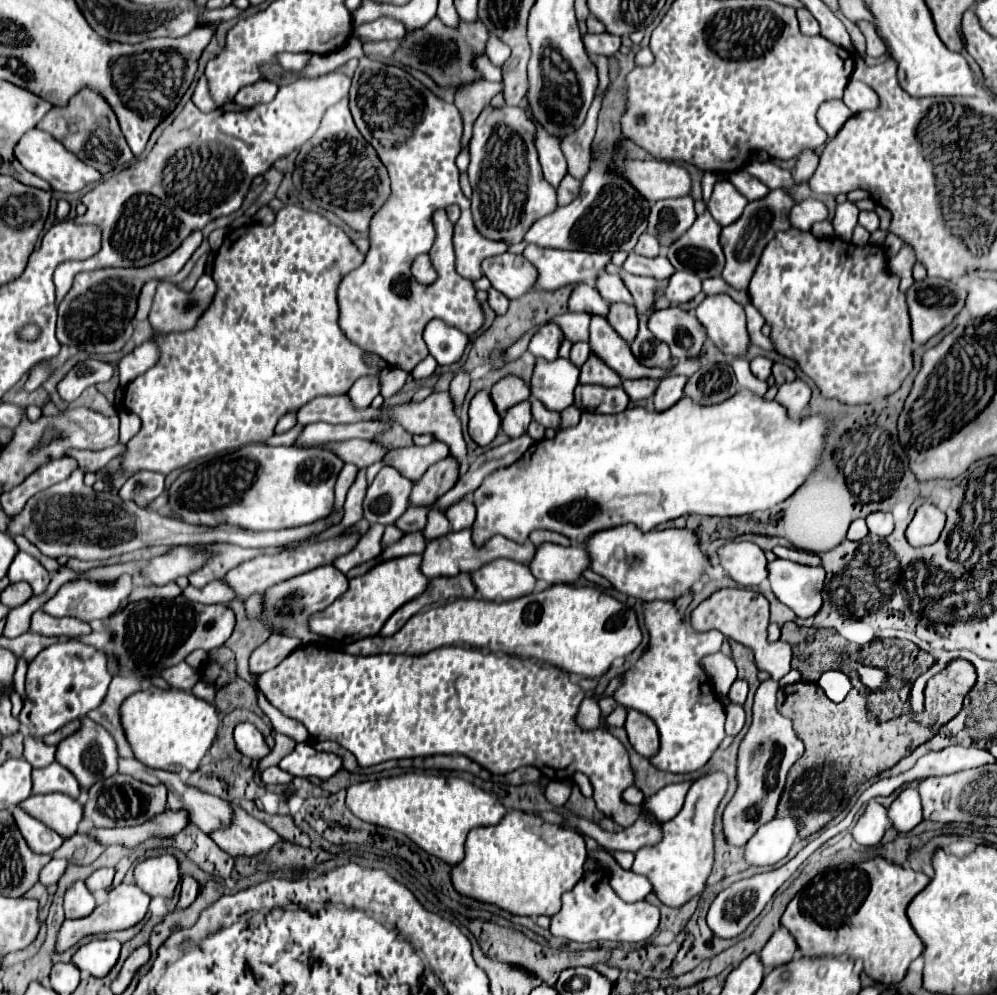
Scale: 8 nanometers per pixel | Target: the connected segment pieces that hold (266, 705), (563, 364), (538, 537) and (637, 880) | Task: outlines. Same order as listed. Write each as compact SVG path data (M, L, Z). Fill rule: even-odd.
M258 692L258 706L264 710L264 714L270 718L272 726L274 726L274 732L282 732L290 738L294 738L296 742L308 742L310 734L306 732L306 728L298 722L298 720L292 720L288 716L284 716L282 712L278 712L260 692Z
M540 358L536 360L536 368L532 376L532 396L536 396L546 408L554 412L562 412L564 408L574 404L574 388L578 386L578 376L580 376L580 370L574 364L570 364L570 360L556 358L548 362Z
M534 530L530 534L530 542L534 546L542 544L542 542L554 542L554 544L560 544L560 546L570 546L570 540L558 532L550 532L550 530Z
M590 850L588 854L598 864L602 864L602 868L606 868L610 872L610 884L612 884L612 888L618 892L618 896L622 900L638 902L638 900L644 900L652 892L652 884L650 884L648 878L642 878L636 872L622 870L618 866L618 862L606 850Z

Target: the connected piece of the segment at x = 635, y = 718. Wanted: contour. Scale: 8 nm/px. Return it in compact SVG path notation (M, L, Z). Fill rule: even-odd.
M628 710L628 720L626 720L624 728L628 732L630 744L634 746L634 750L640 756L650 758L658 752L658 748L660 748L658 730L656 730L656 724L648 716L634 712L634 710Z

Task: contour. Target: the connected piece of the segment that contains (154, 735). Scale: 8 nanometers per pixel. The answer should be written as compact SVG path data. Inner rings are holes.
M148 686L132 694L130 700L124 700L120 716L136 760L144 762L150 768L170 772L198 770L202 758L218 738L218 728L222 726L222 718L210 702L186 690L164 690L158 686Z

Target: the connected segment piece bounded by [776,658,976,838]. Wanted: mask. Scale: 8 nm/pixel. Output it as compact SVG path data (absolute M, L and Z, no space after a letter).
M952 660L942 672L928 680L924 690L924 712L916 714L910 710L888 722L870 716L870 710L864 704L866 692L858 692L856 688L844 702L836 704L822 692L822 688L818 688L818 684L796 682L786 686L784 702L778 710L794 722L794 732L804 742L806 752L788 772L788 782L776 816L794 816L798 820L800 838L818 832L850 804L860 784L892 768L914 748L936 736L940 726L950 722L962 710L964 696L974 684L976 668L968 660Z

